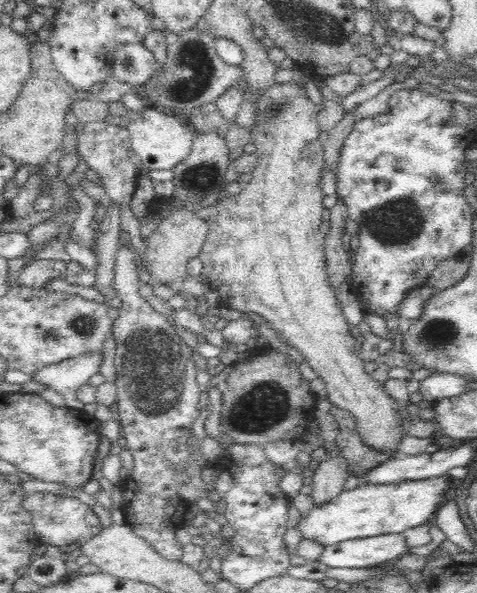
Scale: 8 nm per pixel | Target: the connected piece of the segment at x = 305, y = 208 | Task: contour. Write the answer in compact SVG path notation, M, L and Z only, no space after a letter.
M284 82L282 84L276 83L258 98L256 126L254 126L252 132L250 132L251 143L256 146L256 167L254 167L251 172L252 179L249 183L246 183L241 192L238 192L237 194L230 193L223 201L216 201L213 204L204 204L197 210L198 217L206 221L209 226L208 234L204 239L204 244L202 244L202 250L200 250L198 257L203 263L202 274L207 276L208 284L218 294L218 299L224 300L226 306L230 306L229 308L232 308L232 310L238 310L238 312L243 313L254 312L254 314L258 314L258 316L261 315L262 318L267 320L268 327L273 328L275 331L279 330L280 334L282 334L282 337L287 340L288 344L300 351L305 361L311 366L311 369L318 374L319 378L322 378L327 390L328 401L336 407L342 408L342 411L347 411L352 414L363 442L373 450L380 450L381 452L385 452L385 454L396 454L398 452L398 444L400 444L400 440L406 436L406 430L403 426L405 421L401 419L395 400L386 393L384 386L379 384L379 382L376 382L371 374L366 373L364 362L353 348L356 341L354 339L356 331L348 323L346 317L344 317L342 313L340 303L336 297L338 293L336 288L332 288L328 282L325 267L326 257L324 254L325 235L320 231L322 213L325 210L323 204L323 198L325 195L322 188L320 188L320 173L322 172L322 166L324 166L325 160L323 157L323 143L318 141L320 132L317 116L318 107L310 100L310 97L305 94L305 90L303 90L299 84L291 82Z

